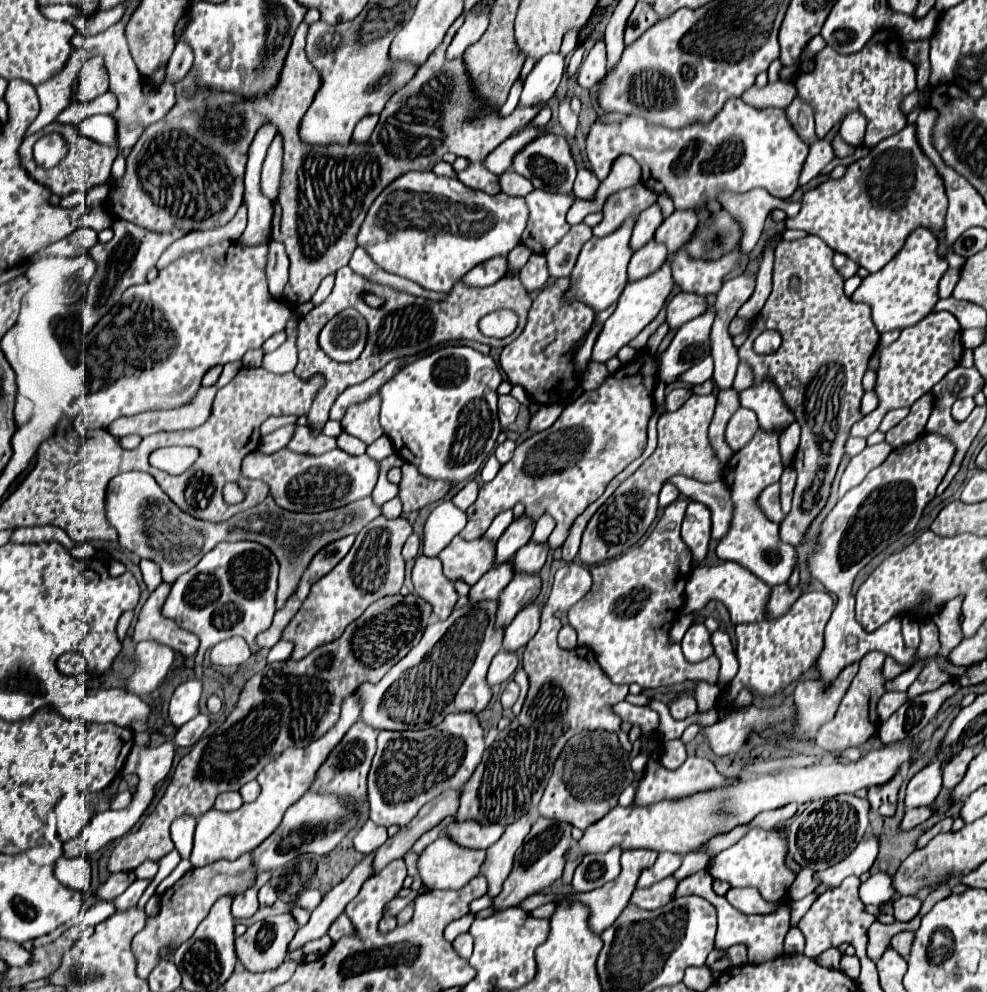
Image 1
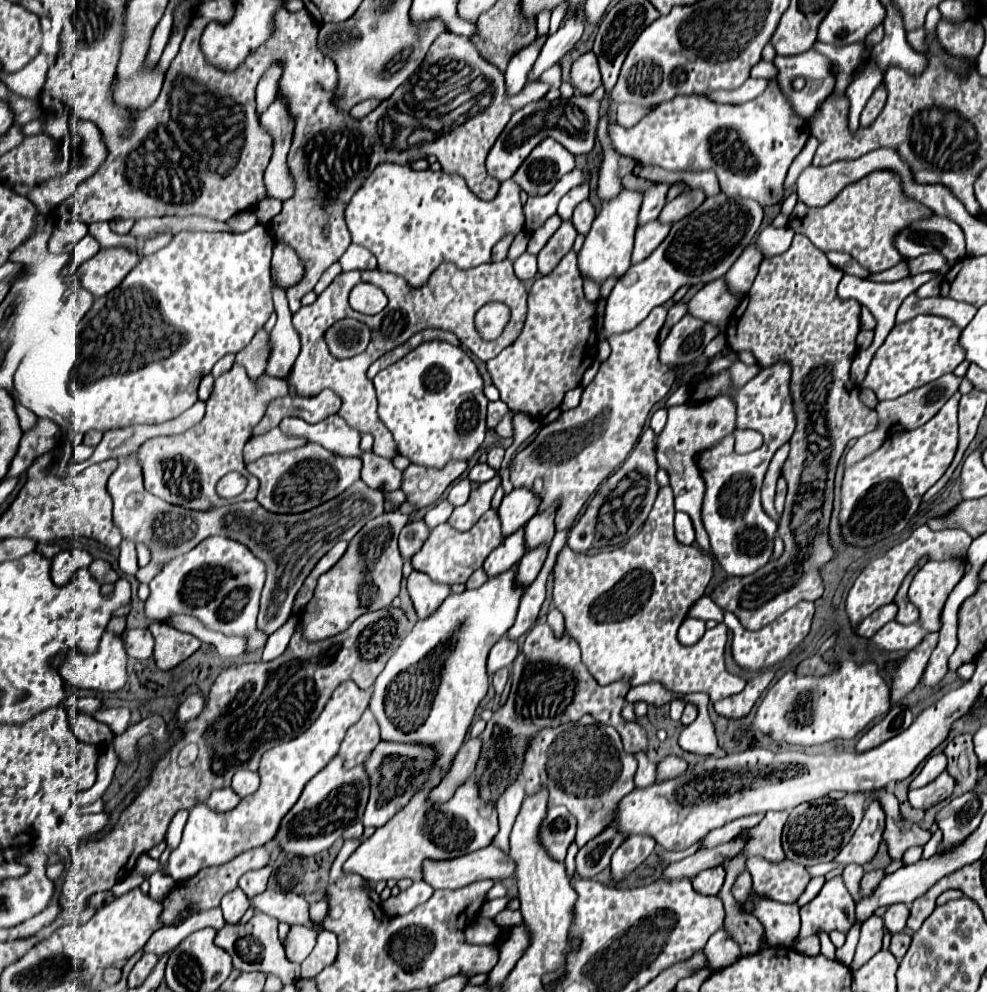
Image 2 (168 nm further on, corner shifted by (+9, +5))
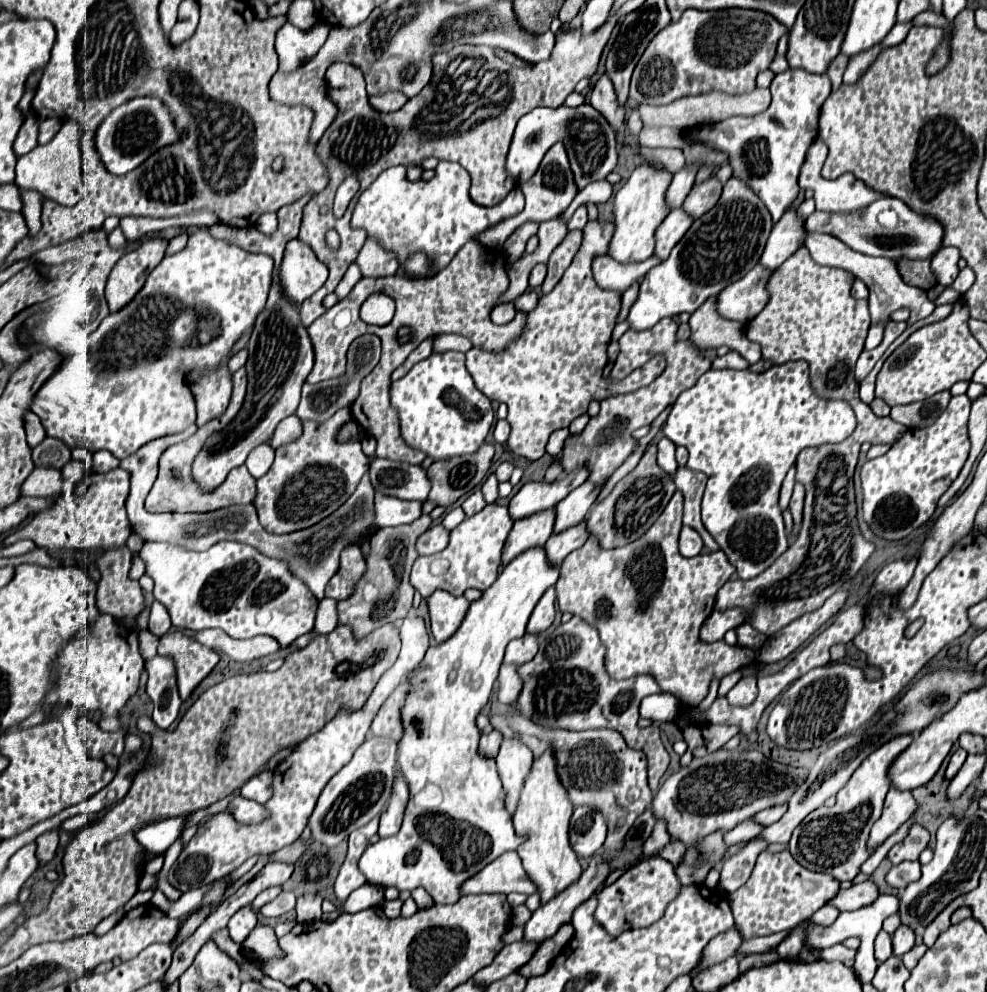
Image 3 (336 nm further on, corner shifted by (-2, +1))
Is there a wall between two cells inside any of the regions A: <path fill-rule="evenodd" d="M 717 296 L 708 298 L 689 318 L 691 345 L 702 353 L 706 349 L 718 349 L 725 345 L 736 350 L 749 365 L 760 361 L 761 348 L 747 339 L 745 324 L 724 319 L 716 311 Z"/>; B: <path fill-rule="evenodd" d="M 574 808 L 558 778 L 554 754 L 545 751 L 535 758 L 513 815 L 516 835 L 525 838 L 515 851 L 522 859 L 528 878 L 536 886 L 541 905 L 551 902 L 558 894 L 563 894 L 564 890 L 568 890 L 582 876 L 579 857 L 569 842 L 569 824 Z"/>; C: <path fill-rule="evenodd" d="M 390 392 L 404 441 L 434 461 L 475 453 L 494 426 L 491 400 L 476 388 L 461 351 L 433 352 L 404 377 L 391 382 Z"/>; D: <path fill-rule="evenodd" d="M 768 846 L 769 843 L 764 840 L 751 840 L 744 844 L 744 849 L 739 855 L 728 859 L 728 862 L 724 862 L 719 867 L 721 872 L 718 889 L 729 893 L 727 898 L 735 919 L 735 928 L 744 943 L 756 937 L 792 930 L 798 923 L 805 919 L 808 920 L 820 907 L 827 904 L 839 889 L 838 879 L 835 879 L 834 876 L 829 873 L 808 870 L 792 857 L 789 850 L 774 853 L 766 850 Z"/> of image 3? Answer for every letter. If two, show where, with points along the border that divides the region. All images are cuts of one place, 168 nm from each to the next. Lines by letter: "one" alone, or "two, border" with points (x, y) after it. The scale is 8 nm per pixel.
A: one
B: one
C: one
D: two, border (765, 850), (756, 858), (752, 866), (751, 875), (747, 880), (729, 894)

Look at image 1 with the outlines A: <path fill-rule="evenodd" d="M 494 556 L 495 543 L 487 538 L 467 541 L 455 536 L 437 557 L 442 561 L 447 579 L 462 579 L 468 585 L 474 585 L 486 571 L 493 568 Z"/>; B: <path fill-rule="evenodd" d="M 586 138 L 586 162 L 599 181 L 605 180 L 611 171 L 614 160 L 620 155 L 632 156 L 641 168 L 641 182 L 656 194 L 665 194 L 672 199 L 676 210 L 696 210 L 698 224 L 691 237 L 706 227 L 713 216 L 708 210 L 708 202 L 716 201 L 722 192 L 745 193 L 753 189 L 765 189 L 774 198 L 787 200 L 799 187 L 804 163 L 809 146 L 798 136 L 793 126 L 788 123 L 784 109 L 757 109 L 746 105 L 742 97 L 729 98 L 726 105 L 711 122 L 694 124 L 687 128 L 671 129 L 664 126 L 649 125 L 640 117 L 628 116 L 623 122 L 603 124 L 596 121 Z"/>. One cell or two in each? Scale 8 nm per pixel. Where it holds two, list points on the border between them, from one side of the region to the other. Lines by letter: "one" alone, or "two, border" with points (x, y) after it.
A: one
B: one

